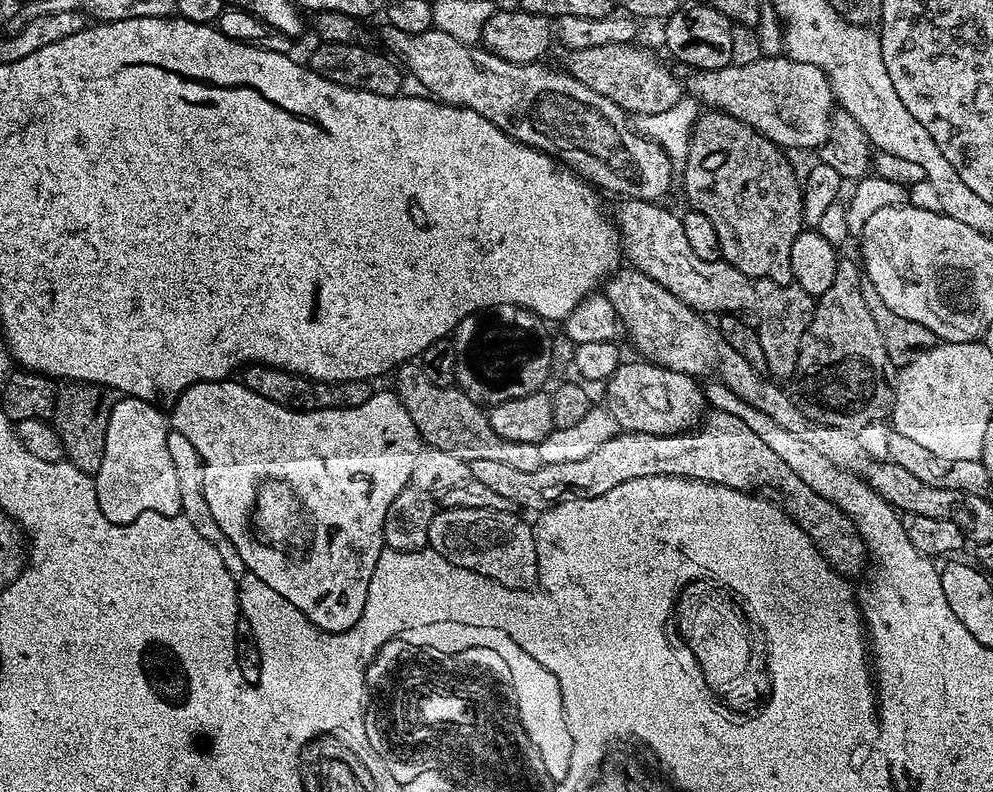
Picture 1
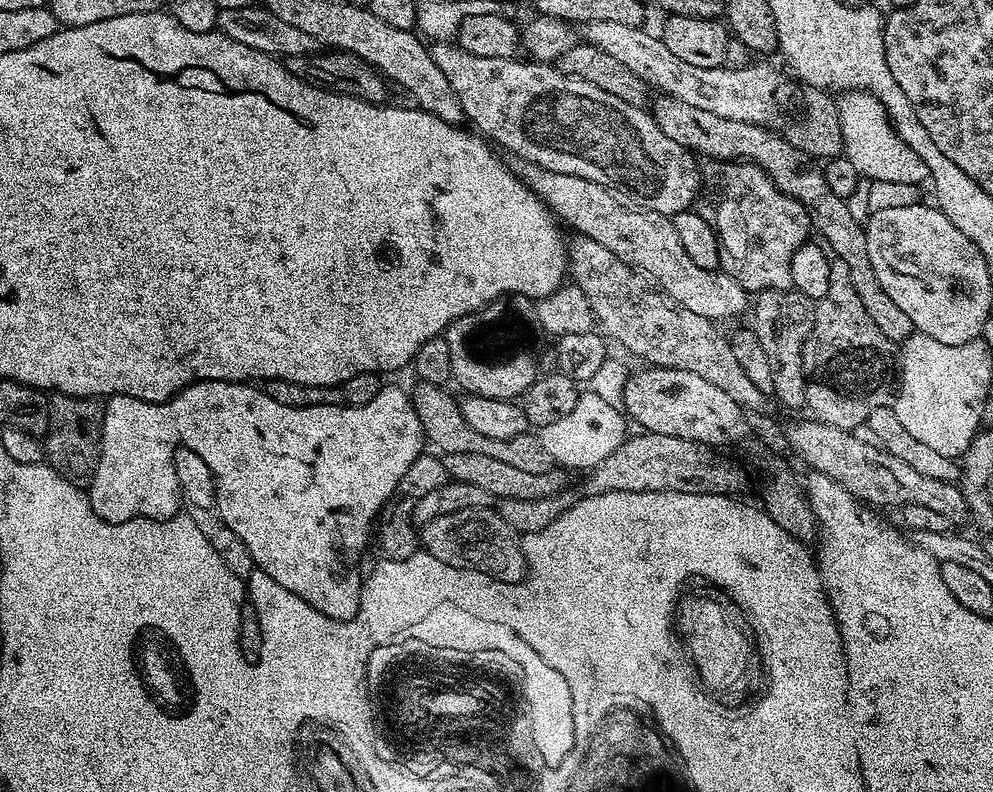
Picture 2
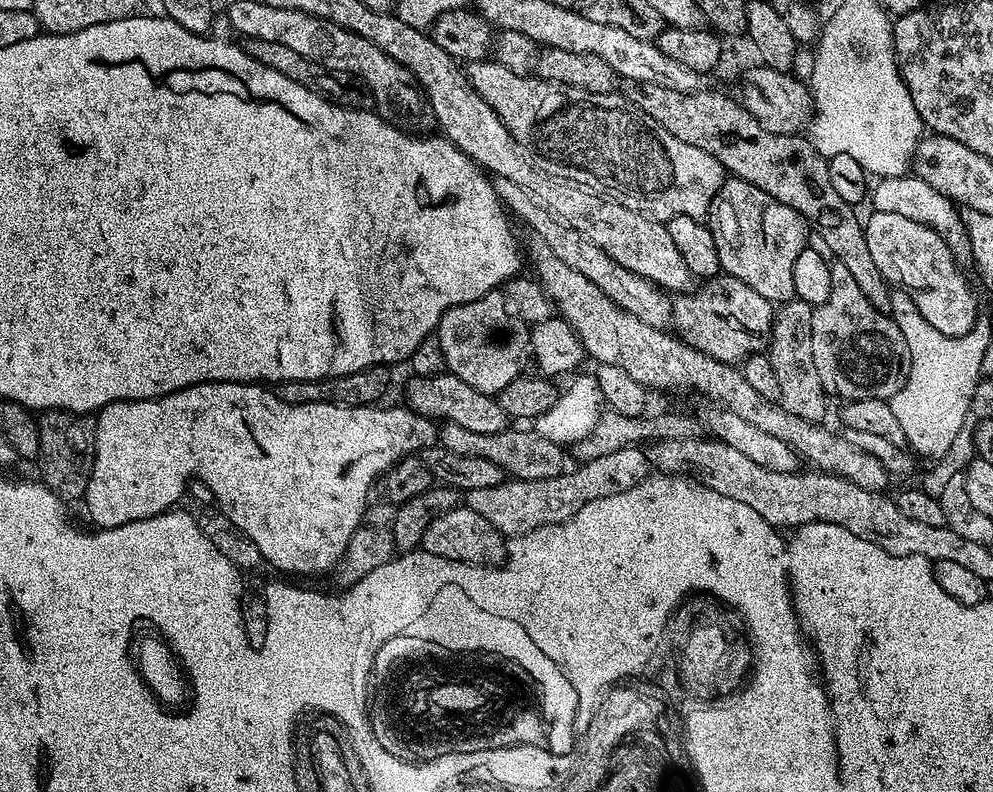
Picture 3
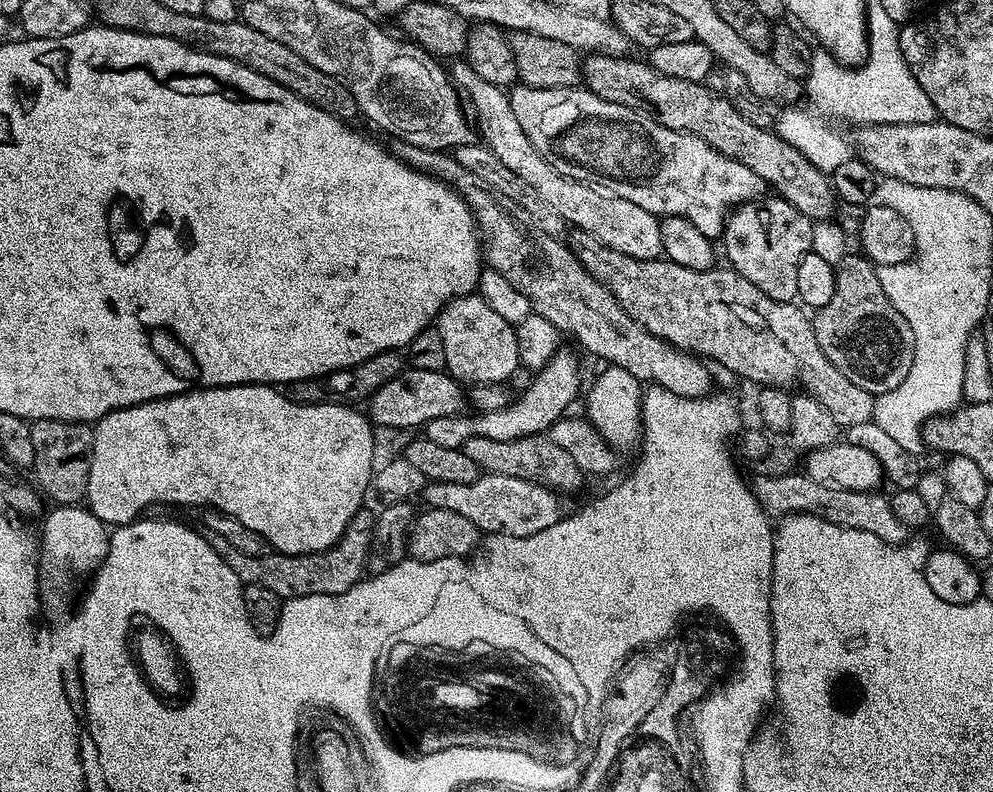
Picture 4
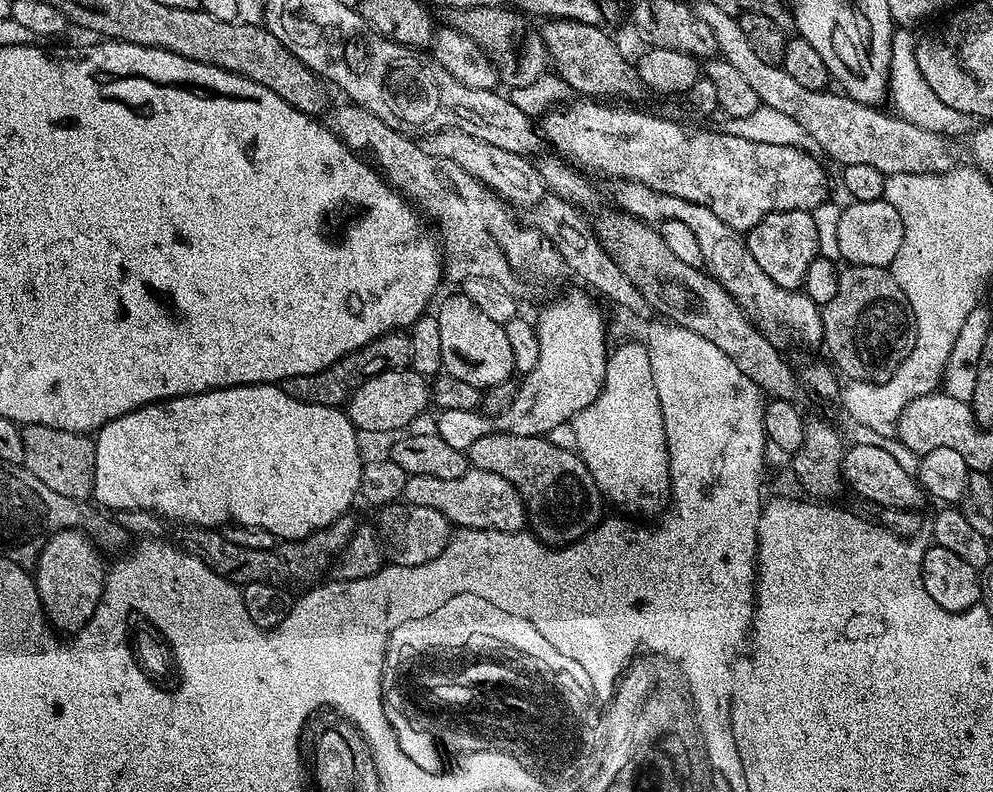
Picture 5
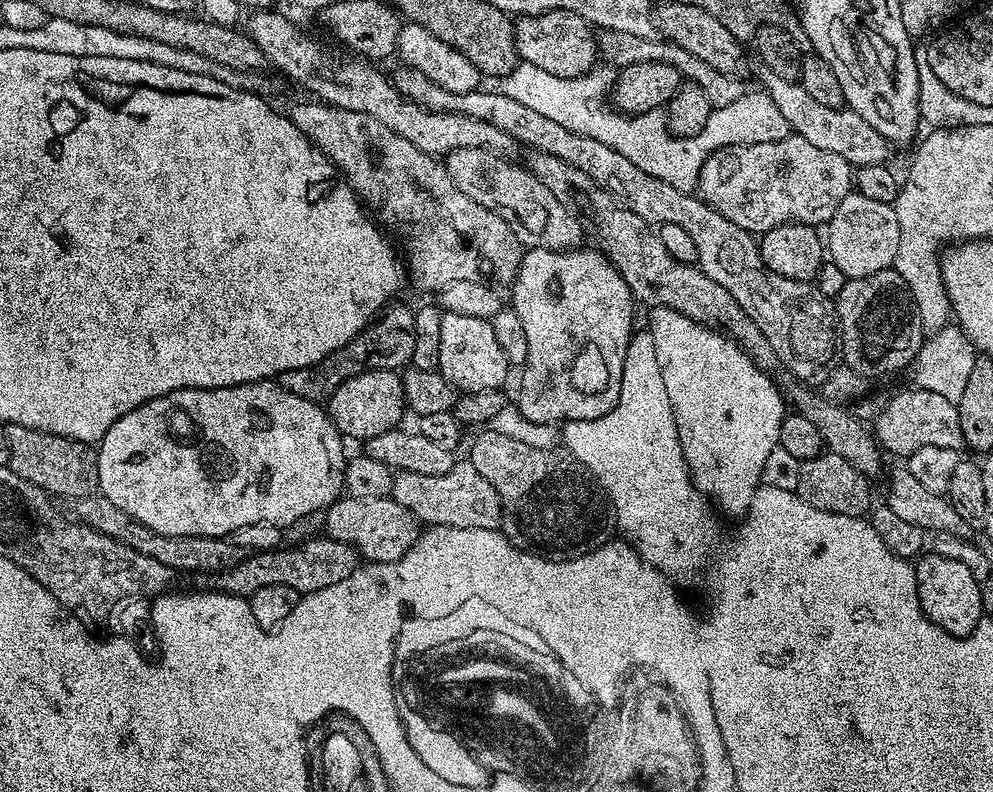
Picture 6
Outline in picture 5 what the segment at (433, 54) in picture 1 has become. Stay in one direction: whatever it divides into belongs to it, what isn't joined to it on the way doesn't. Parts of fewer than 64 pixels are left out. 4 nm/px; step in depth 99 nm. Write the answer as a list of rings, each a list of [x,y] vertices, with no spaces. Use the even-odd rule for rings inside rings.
[[[602,102],[580,103],[584,104],[569,103],[568,109],[564,106],[553,107],[543,117],[542,136],[547,143],[549,140],[566,155],[592,168],[601,168],[616,180],[642,182],[642,186],[650,186],[650,190],[706,206],[706,210],[712,210],[722,222],[726,222],[726,226],[741,234],[747,234],[759,220],[766,218],[766,214],[786,210],[812,212],[828,196],[827,170],[810,153],[795,148],[795,143],[754,142],[727,130],[683,132],[674,121],[651,116],[648,112],[619,112],[616,108],[606,108]]]

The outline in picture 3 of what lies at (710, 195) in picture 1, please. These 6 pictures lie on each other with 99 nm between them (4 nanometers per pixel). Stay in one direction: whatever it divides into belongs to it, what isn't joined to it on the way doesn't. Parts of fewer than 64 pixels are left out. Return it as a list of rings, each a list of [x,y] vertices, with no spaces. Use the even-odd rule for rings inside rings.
[[[728,178],[718,190],[706,223],[714,234],[714,246],[718,246],[723,275],[746,282],[750,290],[762,294],[773,306],[796,299],[794,261],[810,244],[810,225],[798,210],[790,210],[790,206],[778,202],[778,198],[770,198],[766,190],[758,190],[750,182]]]

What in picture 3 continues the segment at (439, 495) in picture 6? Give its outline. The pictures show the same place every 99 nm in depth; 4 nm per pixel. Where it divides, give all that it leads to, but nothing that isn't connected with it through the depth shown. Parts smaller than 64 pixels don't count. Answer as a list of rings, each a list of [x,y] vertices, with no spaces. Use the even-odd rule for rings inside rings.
[[[640,446],[625,447],[594,460],[583,461],[577,472],[565,470],[560,475],[545,480],[506,478],[498,486],[486,486],[486,490],[470,490],[463,493],[462,500],[466,507],[474,510],[474,514],[486,518],[486,522],[490,522],[490,526],[497,528],[504,537],[521,536],[530,530],[538,530],[538,526],[550,526],[551,524],[566,522],[572,516],[576,516],[578,510],[582,510],[582,506],[586,506],[586,502],[594,502],[598,498],[610,498],[610,494],[622,494],[626,490],[637,488],[650,475],[648,456],[642,449],[644,448]]]

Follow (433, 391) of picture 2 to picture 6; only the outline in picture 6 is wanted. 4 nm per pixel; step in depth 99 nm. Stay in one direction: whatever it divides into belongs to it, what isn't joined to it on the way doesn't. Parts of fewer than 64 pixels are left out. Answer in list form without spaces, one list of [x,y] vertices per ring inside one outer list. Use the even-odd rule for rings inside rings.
[[[489,426],[473,436],[476,437],[473,438],[472,449],[466,456],[467,463],[472,464],[474,470],[478,470],[478,474],[482,474],[486,482],[490,482],[490,486],[494,486],[500,499],[499,531],[516,548],[521,548],[524,552],[538,551],[547,553],[548,556],[568,557],[595,547],[608,536],[612,529],[612,516],[616,513],[614,506],[591,472],[567,450],[540,450],[526,446],[508,435],[495,433]]]

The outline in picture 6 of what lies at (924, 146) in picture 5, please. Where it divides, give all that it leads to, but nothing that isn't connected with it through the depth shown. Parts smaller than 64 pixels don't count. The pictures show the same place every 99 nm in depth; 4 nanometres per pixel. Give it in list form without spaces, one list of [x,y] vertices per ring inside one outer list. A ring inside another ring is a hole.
[[[764,72],[762,78],[763,91],[768,93],[774,106],[778,106],[780,113],[785,116],[789,129],[795,135],[806,138],[806,142],[818,146],[818,150],[830,150],[830,154],[842,154],[842,158],[846,158],[846,162],[854,166],[882,164],[889,159],[888,140],[882,138],[882,134],[878,134],[878,130],[874,130],[874,126],[870,126],[870,122],[866,122],[866,118],[862,118],[862,114],[858,114],[853,108],[822,106],[816,99],[810,98],[810,94],[806,94],[800,83],[778,78],[778,74]]]

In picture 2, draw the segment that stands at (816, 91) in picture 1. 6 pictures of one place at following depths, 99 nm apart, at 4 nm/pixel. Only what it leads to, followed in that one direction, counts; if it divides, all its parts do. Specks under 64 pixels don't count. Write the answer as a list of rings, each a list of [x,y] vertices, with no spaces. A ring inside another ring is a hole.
[[[590,22],[583,25],[582,40],[585,44],[598,46],[606,54],[618,58],[622,66],[638,74],[657,93],[679,98],[690,106],[698,106],[722,118],[734,118],[734,122],[750,122],[765,126],[776,126],[788,104],[788,84],[780,77],[776,68],[768,64],[751,62],[742,69],[728,69],[725,66],[693,66],[683,58],[677,58],[664,45],[659,35],[651,36],[643,27],[622,26],[618,22]]]

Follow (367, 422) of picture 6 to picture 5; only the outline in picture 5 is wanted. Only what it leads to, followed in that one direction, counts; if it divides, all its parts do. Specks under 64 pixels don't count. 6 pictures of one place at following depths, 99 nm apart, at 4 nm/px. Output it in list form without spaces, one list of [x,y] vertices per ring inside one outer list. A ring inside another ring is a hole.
[[[411,367],[395,368],[362,382],[362,386],[354,390],[346,405],[350,422],[361,433],[396,431],[399,433],[404,430],[399,428],[414,423],[427,408],[430,408],[429,381],[412,371]]]

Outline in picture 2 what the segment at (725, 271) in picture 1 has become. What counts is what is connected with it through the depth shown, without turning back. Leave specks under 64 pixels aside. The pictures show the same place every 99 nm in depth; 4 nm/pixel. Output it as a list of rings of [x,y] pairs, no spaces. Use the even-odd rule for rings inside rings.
[[[527,162],[517,165],[514,168],[516,175],[530,190],[534,190],[534,194],[538,194],[538,198],[543,200],[563,223],[565,220],[573,228],[573,233],[594,238],[594,242],[606,246],[610,254],[618,254],[622,262],[655,280],[682,308],[691,310],[694,314],[702,314],[702,318],[713,322],[740,316],[744,311],[745,315],[749,311],[750,294],[746,289],[722,270],[702,270],[702,266],[697,266],[687,256],[686,250],[682,250],[678,230],[674,230],[669,217],[629,206],[623,199],[618,198],[615,192],[609,192],[601,184],[595,184],[586,178],[558,174]]]

